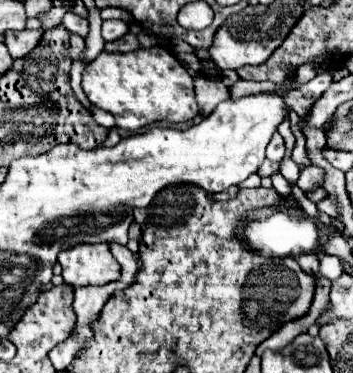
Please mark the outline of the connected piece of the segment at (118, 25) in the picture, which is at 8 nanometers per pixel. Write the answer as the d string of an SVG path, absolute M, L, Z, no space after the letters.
M104 20L104 24L102 24L102 38L108 42L118 40L126 32L128 32L128 26L122 20Z

